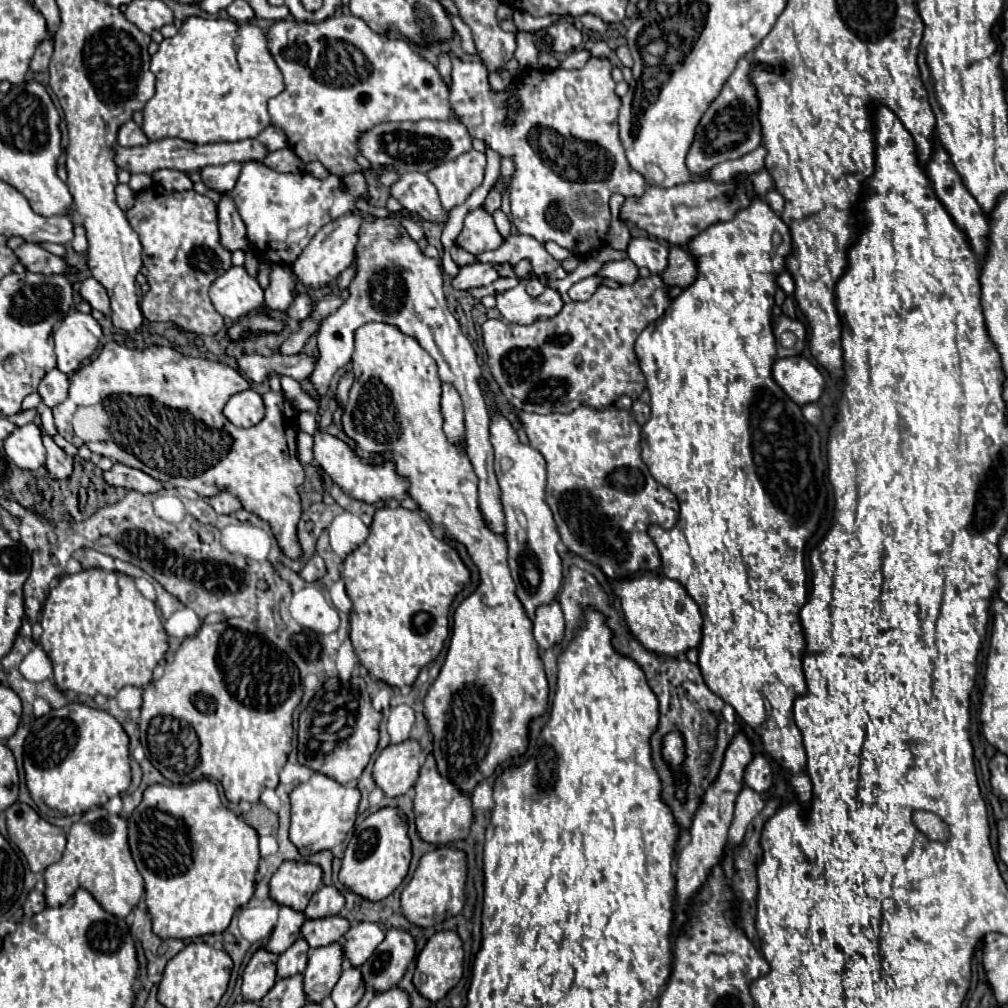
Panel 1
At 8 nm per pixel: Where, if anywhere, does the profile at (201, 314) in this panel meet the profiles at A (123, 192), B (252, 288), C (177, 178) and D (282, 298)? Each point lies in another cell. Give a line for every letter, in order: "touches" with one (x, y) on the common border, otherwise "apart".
A: touches (133, 202)
B: touches (210, 298)
C: touches (173, 189)
D: apart

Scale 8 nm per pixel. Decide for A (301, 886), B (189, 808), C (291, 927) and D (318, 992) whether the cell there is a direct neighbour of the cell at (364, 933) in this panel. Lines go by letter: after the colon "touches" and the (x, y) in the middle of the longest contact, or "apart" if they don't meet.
A: apart
B: apart
C: apart
D: touches (343, 950)

